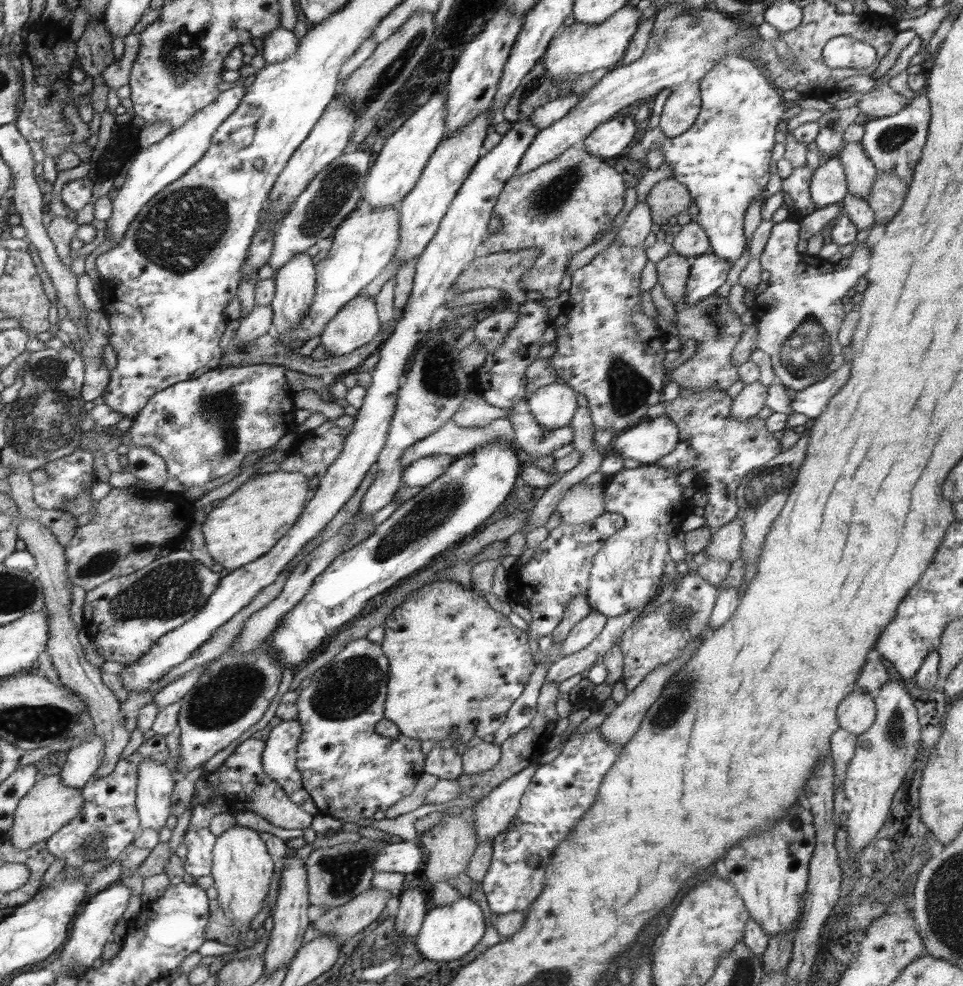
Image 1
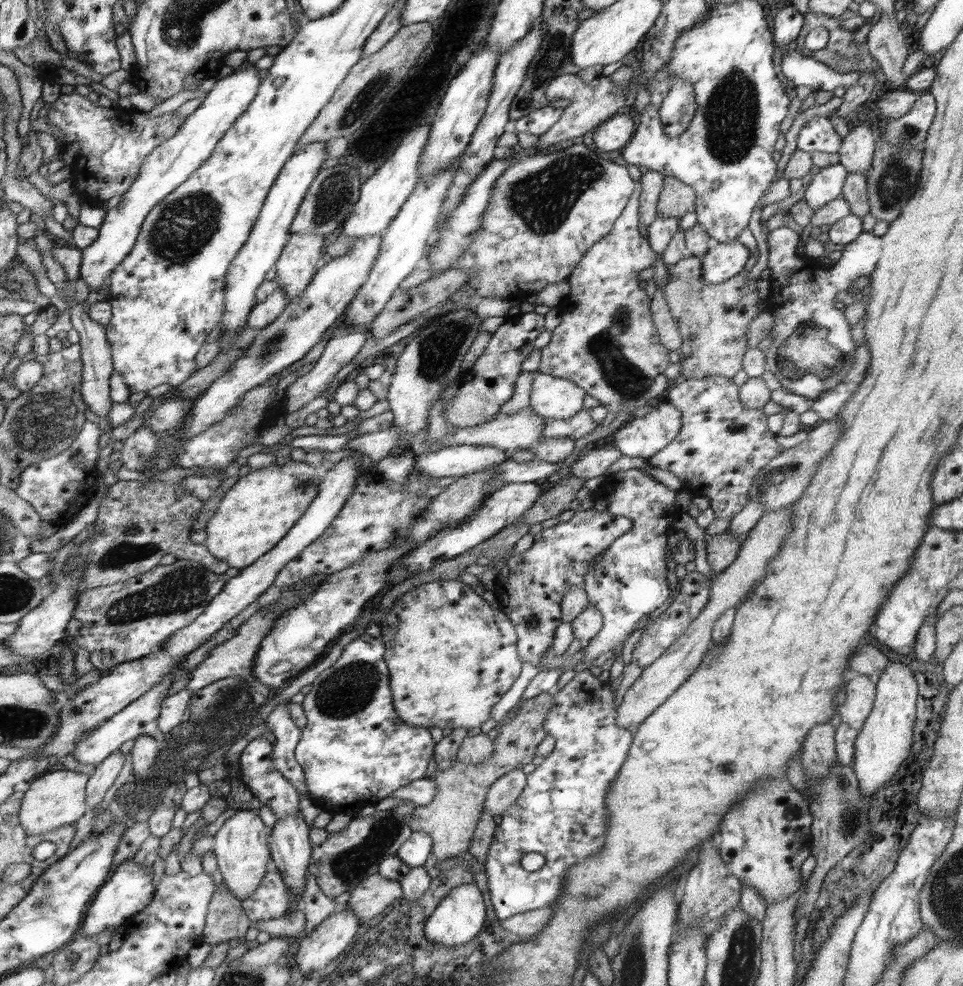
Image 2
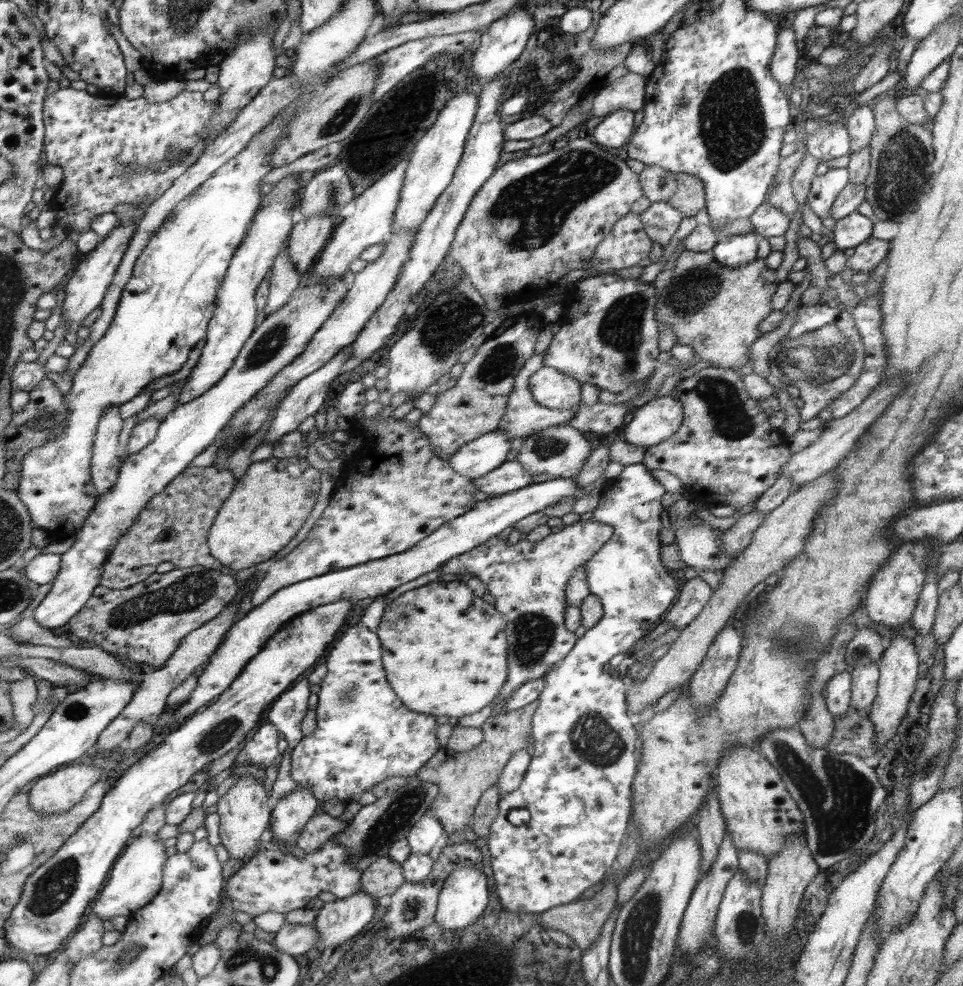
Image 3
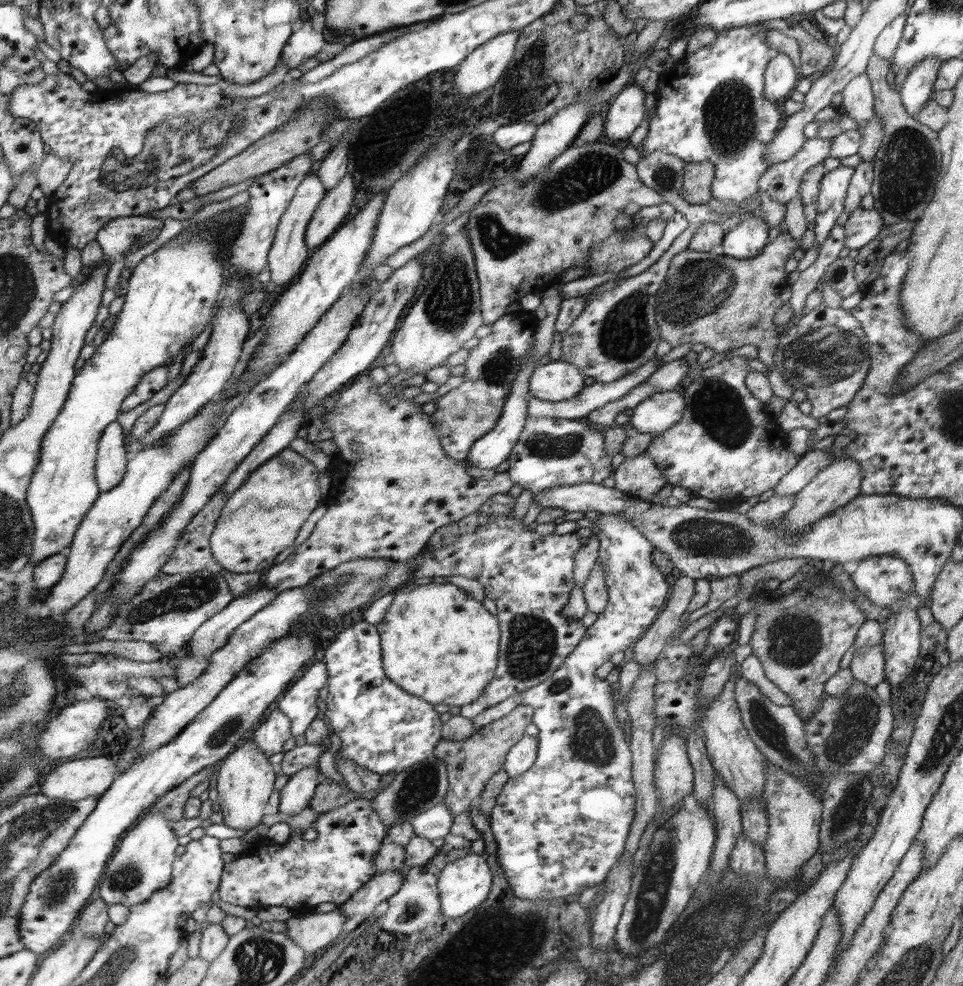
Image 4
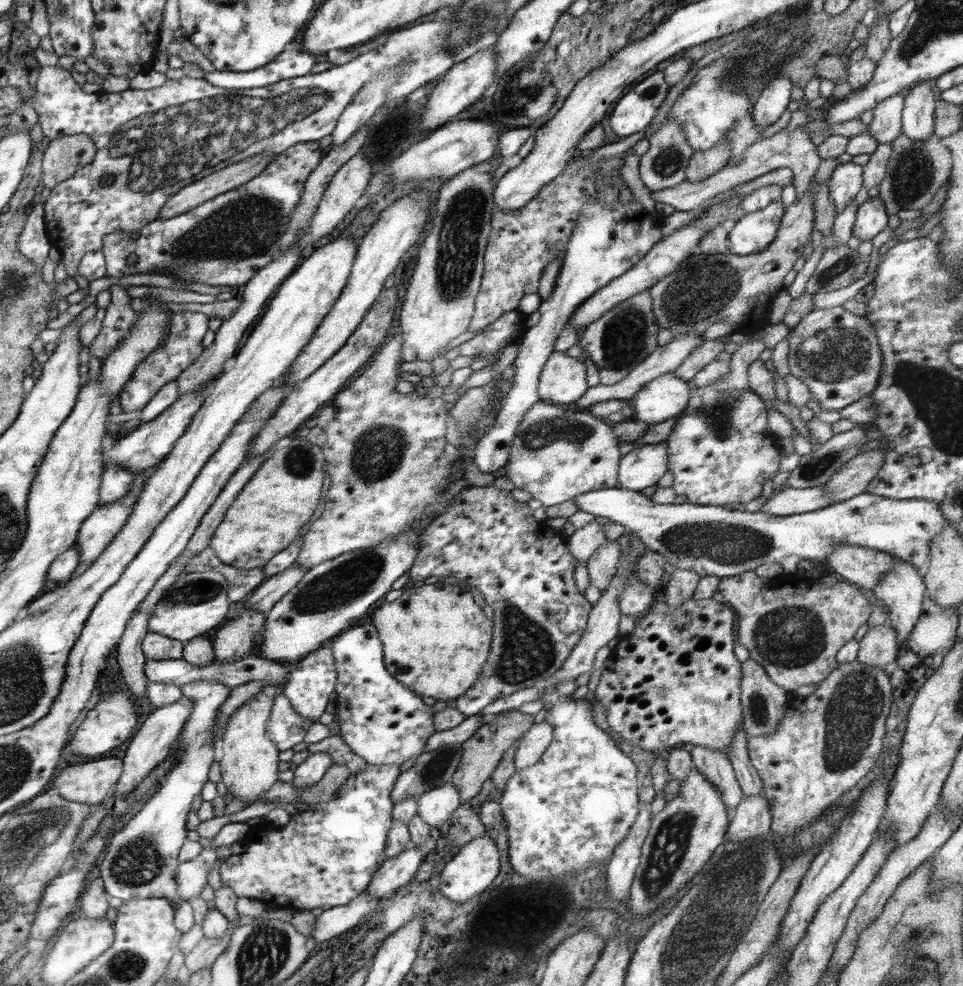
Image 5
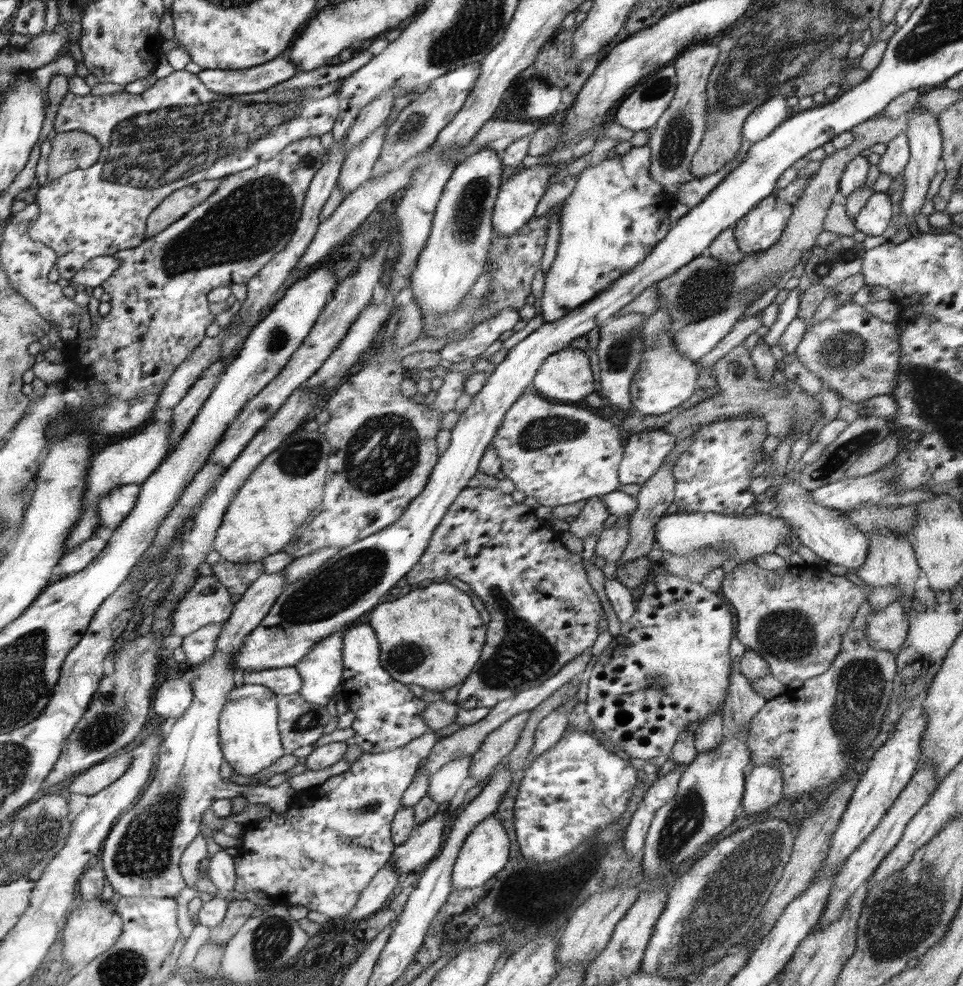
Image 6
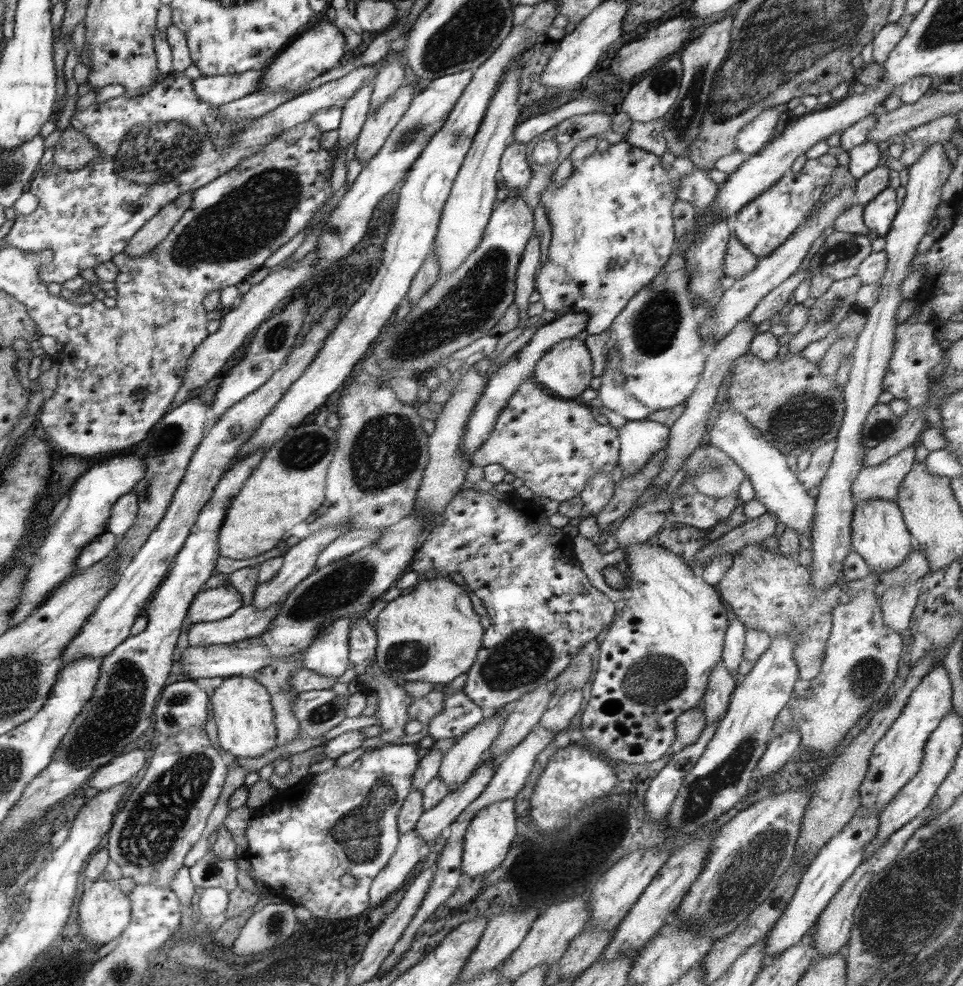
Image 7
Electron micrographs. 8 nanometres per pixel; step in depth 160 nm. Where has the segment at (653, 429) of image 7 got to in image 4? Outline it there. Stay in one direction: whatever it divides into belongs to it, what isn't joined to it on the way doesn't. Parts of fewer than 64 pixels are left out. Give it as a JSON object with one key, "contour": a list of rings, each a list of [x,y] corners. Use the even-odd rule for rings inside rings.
{"contour":[[[643,452],[626,458],[614,472],[614,480],[614,488],[630,498],[655,502],[658,492],[666,486],[667,479],[654,460]]]}

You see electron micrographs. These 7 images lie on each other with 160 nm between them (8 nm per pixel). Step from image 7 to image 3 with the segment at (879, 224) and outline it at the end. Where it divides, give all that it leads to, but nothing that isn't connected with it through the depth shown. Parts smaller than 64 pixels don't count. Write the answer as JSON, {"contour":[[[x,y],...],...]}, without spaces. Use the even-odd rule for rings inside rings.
{"contour":[[[856,210],[837,220],[830,236],[836,246],[843,251],[857,247],[871,237],[874,220],[875,218],[866,217]]]}

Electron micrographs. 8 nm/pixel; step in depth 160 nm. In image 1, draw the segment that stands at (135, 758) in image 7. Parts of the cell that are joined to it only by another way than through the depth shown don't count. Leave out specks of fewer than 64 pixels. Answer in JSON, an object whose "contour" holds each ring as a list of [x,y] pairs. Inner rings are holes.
{"contour":[[[59,774],[39,776],[34,786],[20,799],[15,810],[9,841],[16,850],[28,850],[39,842],[48,841],[63,826],[69,824],[82,810],[84,798],[80,788],[66,786]]]}

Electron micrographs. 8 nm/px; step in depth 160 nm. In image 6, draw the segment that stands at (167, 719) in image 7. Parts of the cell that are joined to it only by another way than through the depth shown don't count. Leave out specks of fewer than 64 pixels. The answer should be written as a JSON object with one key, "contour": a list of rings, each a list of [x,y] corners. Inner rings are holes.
{"contour":[[[167,679],[152,696],[152,710],[165,719],[179,719],[190,706],[193,695],[192,684],[184,679]]]}

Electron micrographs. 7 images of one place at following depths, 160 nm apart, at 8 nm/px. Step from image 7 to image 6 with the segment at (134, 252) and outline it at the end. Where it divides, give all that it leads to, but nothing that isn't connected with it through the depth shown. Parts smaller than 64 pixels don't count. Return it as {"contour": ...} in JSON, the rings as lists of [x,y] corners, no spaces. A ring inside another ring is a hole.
{"contour":[[[225,178],[195,182],[175,190],[148,216],[146,239],[160,234],[165,228],[179,221],[186,213],[208,201]]]}

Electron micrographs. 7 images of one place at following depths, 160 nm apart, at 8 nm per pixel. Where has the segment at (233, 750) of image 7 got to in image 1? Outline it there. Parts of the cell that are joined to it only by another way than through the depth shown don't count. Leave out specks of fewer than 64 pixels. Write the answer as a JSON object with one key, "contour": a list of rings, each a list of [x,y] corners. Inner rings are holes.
{"contour":[[[237,824],[218,835],[217,845],[214,846],[211,878],[214,880],[214,889],[218,891],[217,900],[232,918],[234,927],[241,931],[250,930],[250,923],[261,914],[274,874],[272,856],[268,854],[258,833],[252,826]]]}

